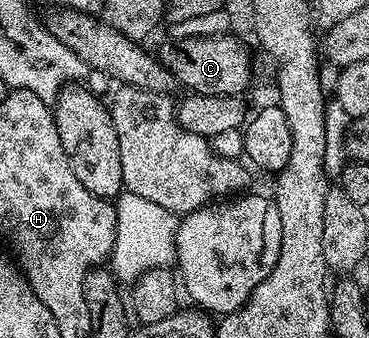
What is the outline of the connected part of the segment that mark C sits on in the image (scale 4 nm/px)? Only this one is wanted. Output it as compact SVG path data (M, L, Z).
M230 32L209 33L202 37L181 38L179 40L161 36L153 39L154 58L174 75L179 83L187 86L187 91L195 94L241 95L242 89L250 82L250 70L238 51L238 42Z

